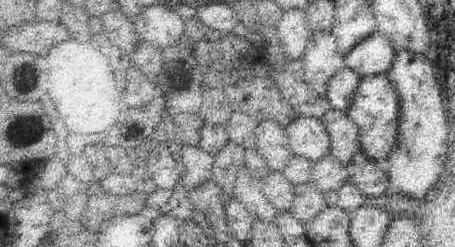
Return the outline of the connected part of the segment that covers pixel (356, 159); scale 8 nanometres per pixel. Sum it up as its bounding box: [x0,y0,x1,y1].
[345,151,389,201]

